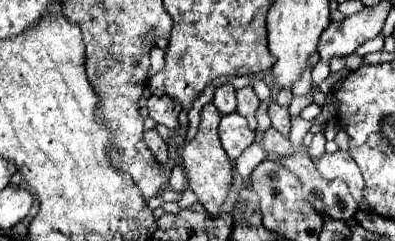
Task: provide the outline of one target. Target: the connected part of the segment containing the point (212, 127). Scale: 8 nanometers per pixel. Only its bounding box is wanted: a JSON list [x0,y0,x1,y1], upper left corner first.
[180,103,232,215]

